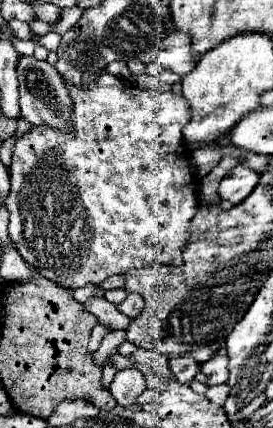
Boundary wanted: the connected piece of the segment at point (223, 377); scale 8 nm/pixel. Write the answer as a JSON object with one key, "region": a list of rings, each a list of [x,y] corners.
{"region":[[[217,351],[209,361],[201,363],[201,371],[209,377],[209,383],[207,385],[219,385],[219,383],[225,383],[227,381],[227,375],[229,375],[229,355],[225,351]]]}

